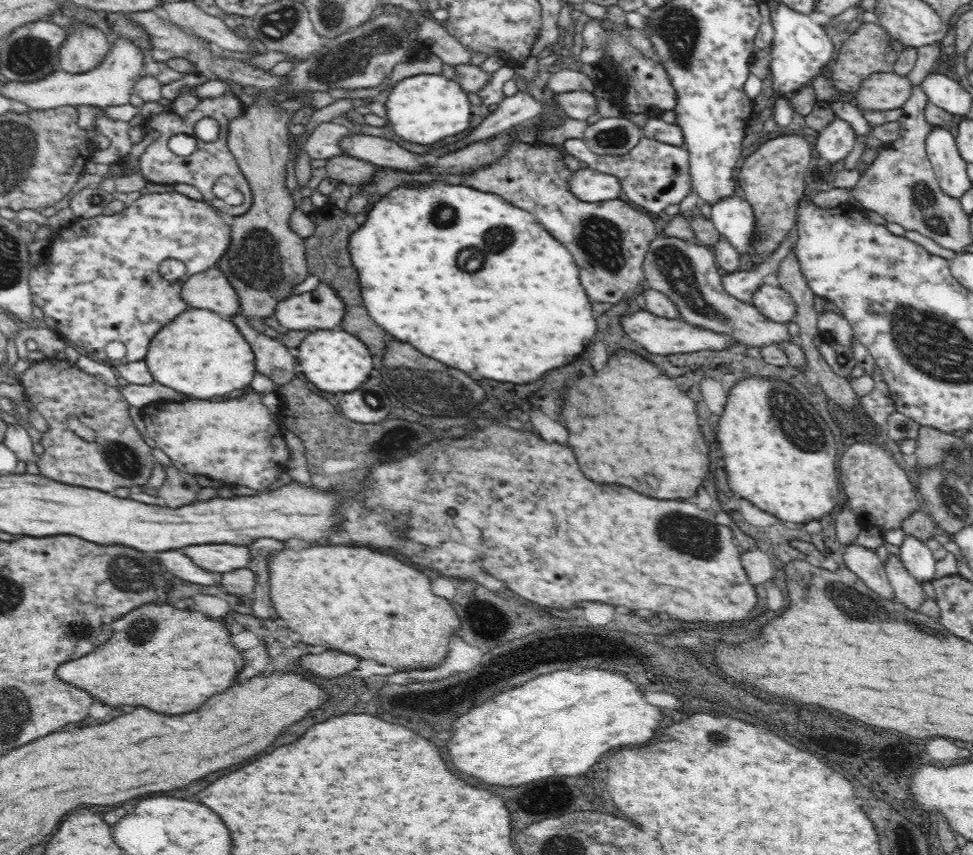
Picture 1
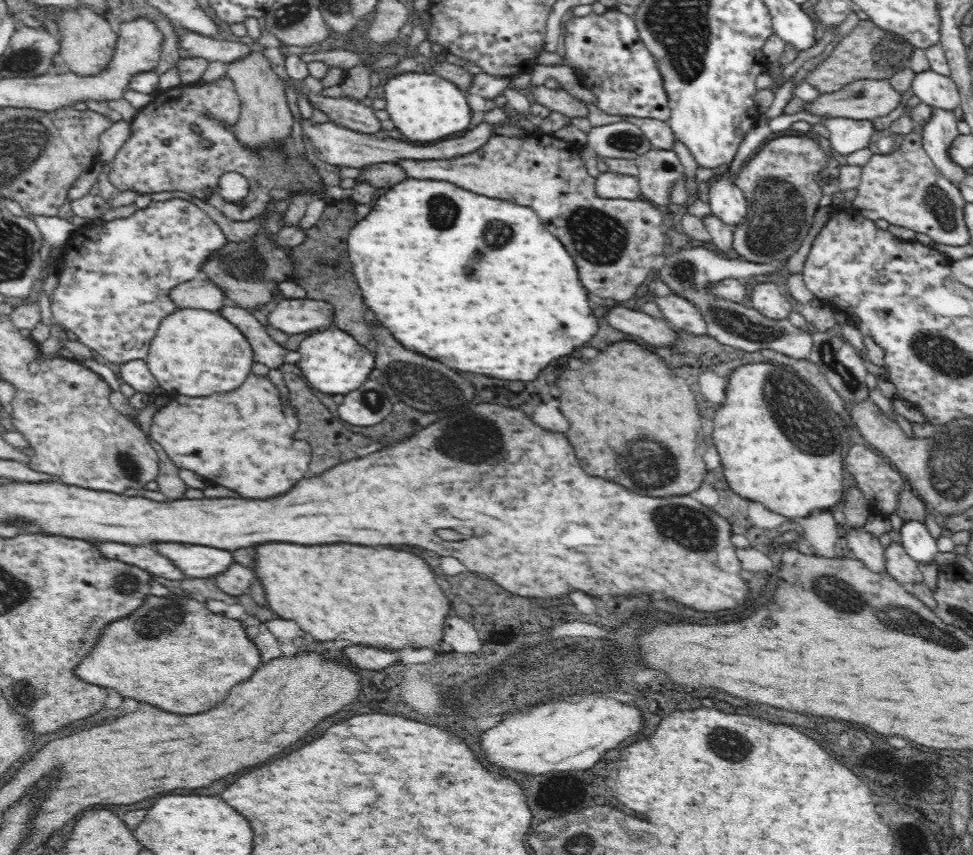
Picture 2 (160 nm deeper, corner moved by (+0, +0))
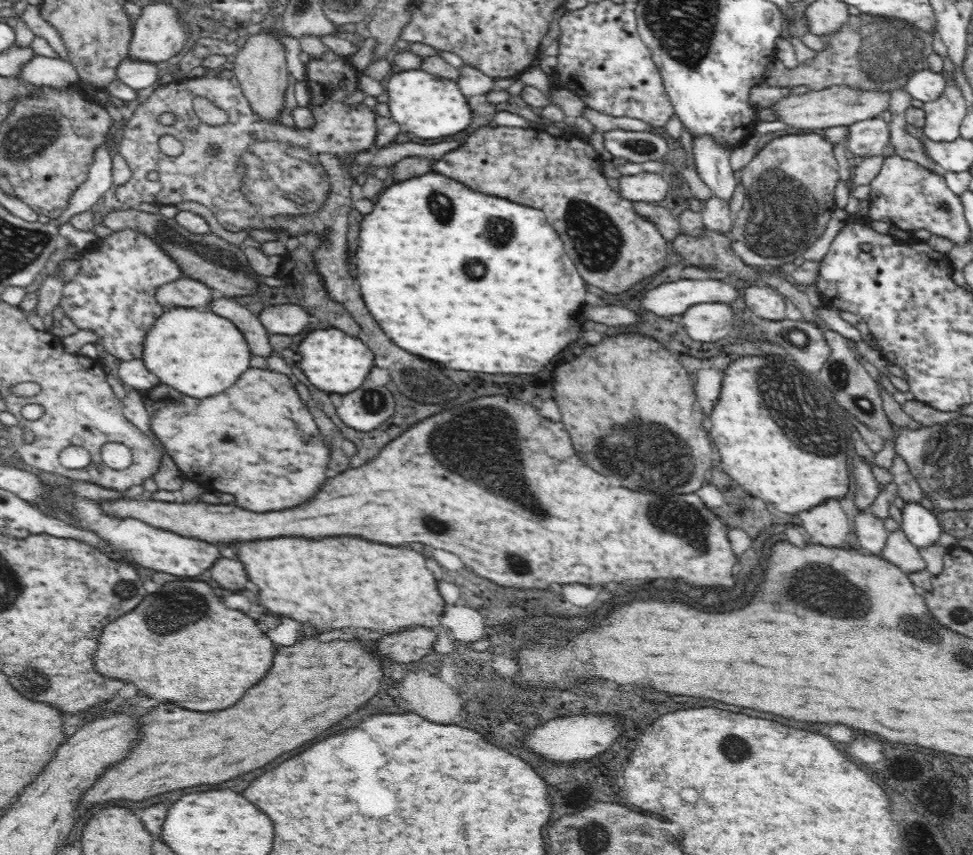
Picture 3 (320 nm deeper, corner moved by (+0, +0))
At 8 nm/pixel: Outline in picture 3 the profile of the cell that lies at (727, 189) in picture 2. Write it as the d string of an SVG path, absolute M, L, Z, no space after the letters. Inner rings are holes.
M698 141L692 145L692 154L697 174L710 188L712 195L731 201L736 190L734 170L730 167L730 152L709 141Z

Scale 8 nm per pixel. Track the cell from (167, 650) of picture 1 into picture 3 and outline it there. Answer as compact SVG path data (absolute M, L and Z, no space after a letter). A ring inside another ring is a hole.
M168 582L158 592L148 594L146 600L136 608L136 612L130 612L118 618L116 622L110 622L108 626L104 626L100 644L94 656L96 668L92 669L104 678L111 680L118 678L118 680L132 682L138 686L138 690L142 690L144 694L148 694L158 702L176 702L182 708L200 710L200 712L222 710L224 704L236 702L236 698L240 698L244 690L256 686L256 682L264 678L264 670L268 670L264 660L272 660L276 652L274 642L268 640L268 636L258 628L258 624L256 624L256 632L250 632L252 630L250 620L252 618L248 614L244 616L244 612L240 610L226 608L206 582Z

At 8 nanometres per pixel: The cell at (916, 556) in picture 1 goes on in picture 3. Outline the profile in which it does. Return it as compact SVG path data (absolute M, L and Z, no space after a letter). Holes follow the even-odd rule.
M907 502L901 511L900 528L918 550L938 542L942 529L935 511L926 509L919 502Z

